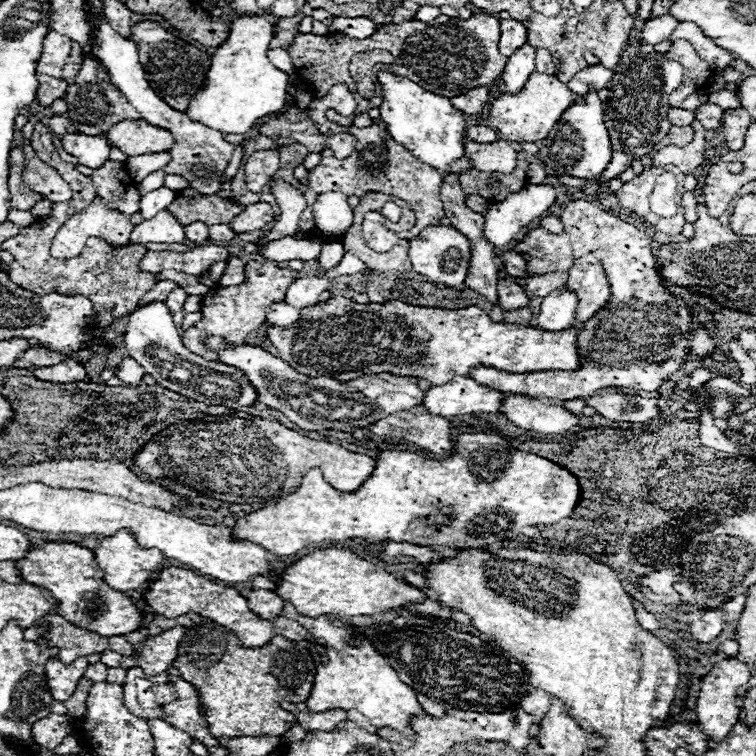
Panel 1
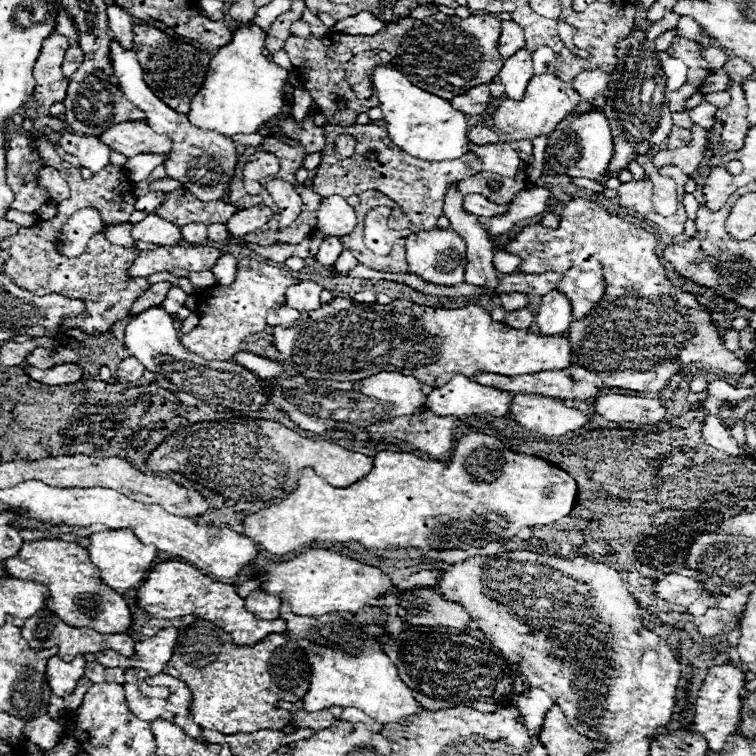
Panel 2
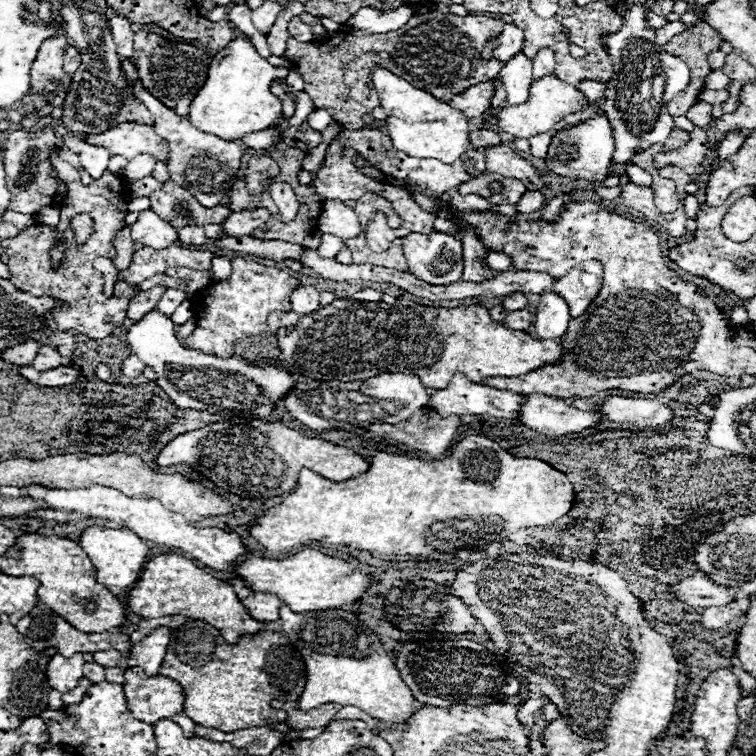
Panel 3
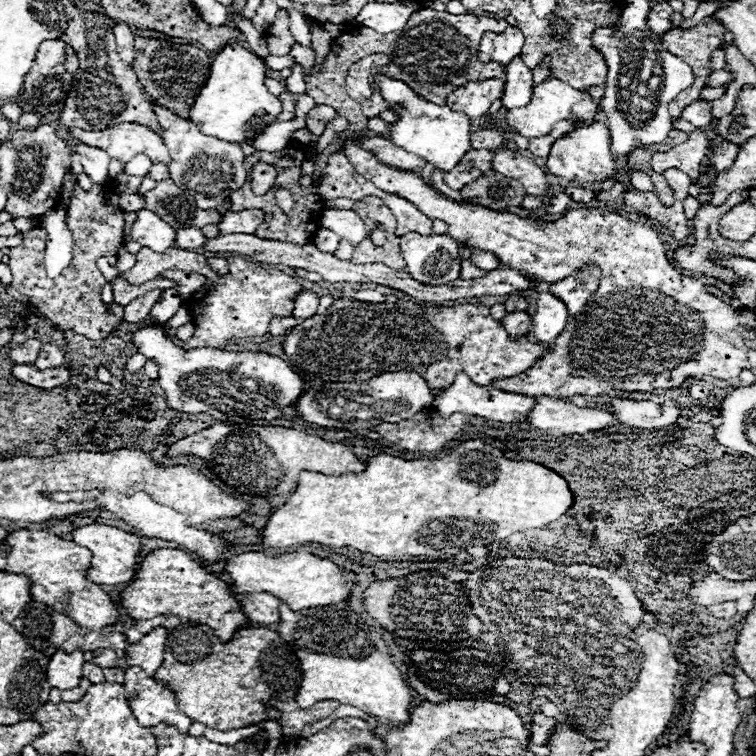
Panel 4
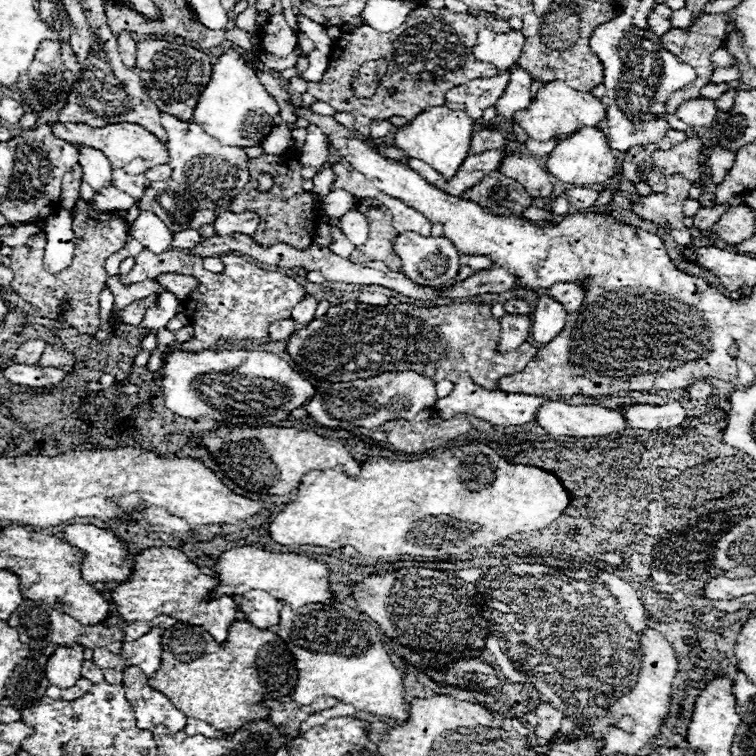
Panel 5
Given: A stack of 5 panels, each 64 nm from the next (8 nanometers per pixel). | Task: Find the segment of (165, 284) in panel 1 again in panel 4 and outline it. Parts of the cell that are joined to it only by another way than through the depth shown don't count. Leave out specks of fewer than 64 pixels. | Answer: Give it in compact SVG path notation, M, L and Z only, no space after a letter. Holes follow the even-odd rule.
M152 290L148 292L146 296L140 296L136 300L132 300L128 306L124 306L124 320L126 322L132 322L132 324L138 324L138 322L144 322L150 308L158 302L160 298L160 290Z

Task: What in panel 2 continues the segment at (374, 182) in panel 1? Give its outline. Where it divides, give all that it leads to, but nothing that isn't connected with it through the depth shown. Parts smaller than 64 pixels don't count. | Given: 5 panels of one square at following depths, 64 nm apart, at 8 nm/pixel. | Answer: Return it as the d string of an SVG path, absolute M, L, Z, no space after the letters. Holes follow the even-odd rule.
M326 124L324 128L326 134L326 148L322 150L322 162L316 168L316 174L310 182L312 190L320 196L342 196L348 198L352 194L362 194L366 190L378 190L382 194L386 194L390 200L398 202L400 210L408 216L410 220L410 228L406 232L396 232L396 230L388 230L388 232L380 232L378 238L364 238L366 246L374 252L374 254L388 254L394 240L398 238L406 238L410 232L416 234L420 230L432 230L436 228L436 220L442 216L442 204L444 204L444 196L448 186L454 180L464 180L470 178L478 172L482 172L482 162L476 154L464 154L464 156L452 160L442 162L430 162L428 160L420 160L414 158L410 154L406 154L404 150L398 150L398 146L388 138L386 130L374 124L368 126L348 126L348 128L340 128L334 124ZM340 134L350 134L356 138L356 150L350 158L346 160L338 160L334 156L334 140Z

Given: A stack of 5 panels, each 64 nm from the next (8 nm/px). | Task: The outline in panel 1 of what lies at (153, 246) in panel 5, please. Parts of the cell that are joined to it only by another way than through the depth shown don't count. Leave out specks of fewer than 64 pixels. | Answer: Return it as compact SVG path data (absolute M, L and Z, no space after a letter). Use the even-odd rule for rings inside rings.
M166 210L158 212L150 220L144 220L142 224L136 224L130 234L130 244L182 244L184 240L184 226L180 226L176 218L172 218L172 214L168 214Z

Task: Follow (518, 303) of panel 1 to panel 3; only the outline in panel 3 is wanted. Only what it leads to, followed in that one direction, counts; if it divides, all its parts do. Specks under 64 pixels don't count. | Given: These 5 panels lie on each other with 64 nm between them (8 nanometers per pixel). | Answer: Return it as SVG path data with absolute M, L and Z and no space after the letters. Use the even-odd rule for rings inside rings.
M510 294L508 298L504 298L504 300L502 300L502 306L504 306L504 310L506 310L506 312L522 310L522 308L526 308L526 304L528 304L528 300L526 300L526 296L524 296L524 294Z

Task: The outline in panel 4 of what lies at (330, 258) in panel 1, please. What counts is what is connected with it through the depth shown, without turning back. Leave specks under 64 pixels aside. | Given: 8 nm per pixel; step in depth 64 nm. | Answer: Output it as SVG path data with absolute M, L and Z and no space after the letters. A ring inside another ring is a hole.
M320 228L316 234L314 234L314 244L324 250L324 252L330 252L334 254L336 246L338 246L338 236L332 232L332 230L326 230L326 228Z

